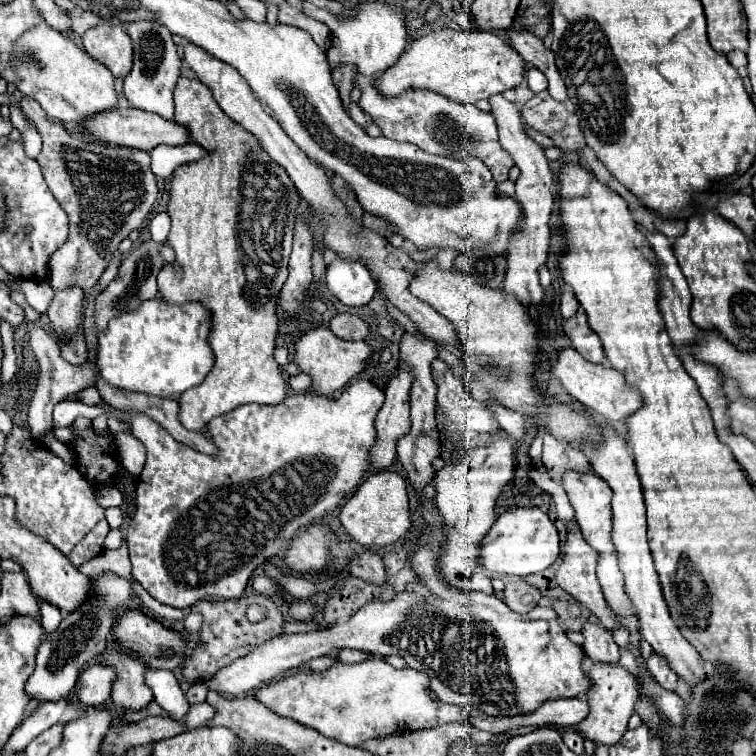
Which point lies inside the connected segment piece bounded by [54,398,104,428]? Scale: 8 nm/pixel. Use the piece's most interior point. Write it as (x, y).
(65, 413)

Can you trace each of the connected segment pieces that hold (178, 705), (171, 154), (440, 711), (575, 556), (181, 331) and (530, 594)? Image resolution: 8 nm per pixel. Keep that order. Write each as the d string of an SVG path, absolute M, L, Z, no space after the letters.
M150 668L146 674L146 684L152 688L154 700L168 714L172 714L172 718L182 720L182 716L186 714L186 708L190 708L190 704L188 704L184 692L176 680L176 674L170 670Z
M188 142L184 146L156 146L150 156L152 156L152 172L158 178L168 178L180 164L190 164L194 160L206 158L208 150L196 142Z
M370 656L358 664L336 660L322 672L298 672L278 682L270 682L254 692L254 698L278 716L318 730L322 736L342 744L360 746L366 740L398 734L404 730L434 728L446 722L462 722L466 708L448 706L426 694L430 680L426 674L402 668L396 670L384 658Z
M574 526L568 530L568 538L566 538L566 546L564 546L564 562L556 572L556 582L560 588L564 588L568 594L572 594L578 602L582 602L584 606L588 606L598 618L600 624L608 630L614 630L614 620L612 620L612 612L606 606L606 600L602 596L600 584L598 584L598 576L596 576L596 552L586 544L586 540L580 534L580 528Z
M148 300L138 310L110 320L108 330L98 338L98 368L102 380L126 392L142 392L160 398L178 398L188 388L204 382L214 364L208 346L210 316L200 304L168 306L162 300Z
M520 578L510 580L506 584L506 588L504 588L502 594L504 594L504 602L508 604L508 608L514 610L514 612L518 612L518 614L530 612L530 608L534 608L538 604L538 600L542 598L540 592L534 586L526 584Z

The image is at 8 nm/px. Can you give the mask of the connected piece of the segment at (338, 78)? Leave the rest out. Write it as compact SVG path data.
M342 64L342 66L336 66L332 70L332 80L340 92L344 106L348 106L348 98L350 98L350 92L354 88L354 80L356 80L354 74L356 74L356 66L352 66L352 64Z

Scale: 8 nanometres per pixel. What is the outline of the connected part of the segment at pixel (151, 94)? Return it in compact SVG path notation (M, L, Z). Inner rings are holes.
M138 20L130 22L126 32L132 38L134 46L134 66L132 72L124 78L124 98L130 102L132 108L156 112L162 118L172 120L174 118L172 90L174 90L174 80L178 80L182 72L182 60L178 56L176 44L172 42L170 30L154 20Z

